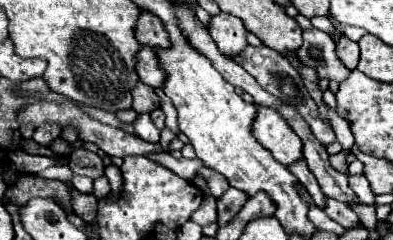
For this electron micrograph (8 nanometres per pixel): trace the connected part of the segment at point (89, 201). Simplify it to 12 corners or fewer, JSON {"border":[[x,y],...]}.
{"border":[[73,190],[73,212],[85,222],[97,216],[99,200]]}

